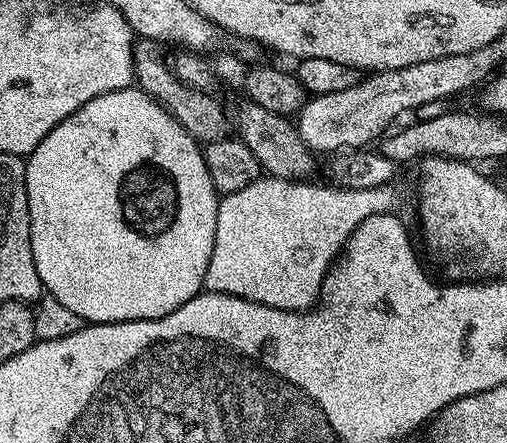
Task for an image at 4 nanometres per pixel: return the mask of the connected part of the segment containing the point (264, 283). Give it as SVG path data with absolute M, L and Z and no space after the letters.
M260 177L237 193L222 196L213 253L203 278L206 290L236 295L282 311L314 308L328 269L357 225L374 215L396 210L391 185L369 189L326 186Z

